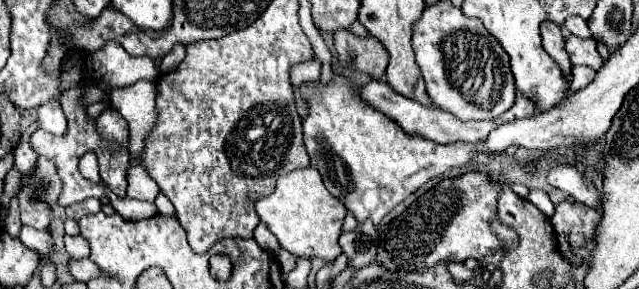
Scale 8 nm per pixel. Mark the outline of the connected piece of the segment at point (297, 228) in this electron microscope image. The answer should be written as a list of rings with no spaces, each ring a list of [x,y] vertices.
[[[306,168],[280,176],[276,190],[270,196],[258,198],[254,208],[260,222],[268,226],[280,246],[296,258],[322,258],[324,262],[332,262],[342,252],[338,236],[342,232],[346,208],[326,190],[318,170]]]

